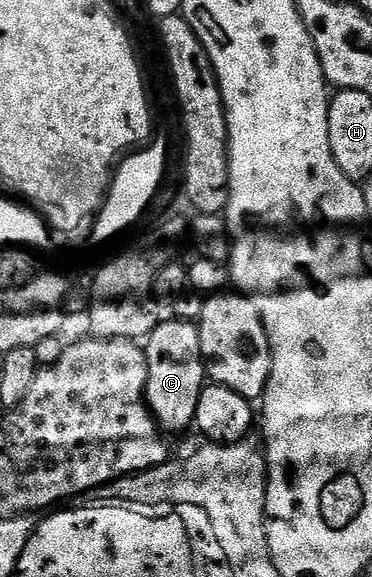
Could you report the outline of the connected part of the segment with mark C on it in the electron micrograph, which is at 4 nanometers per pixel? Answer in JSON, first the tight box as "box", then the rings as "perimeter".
{"box":[144,321,208,435],"perimeter":[[[159,321],[158,327],[145,339],[144,349],[148,370],[146,402],[159,427],[173,435],[194,426],[196,404],[200,404],[200,392],[207,385],[208,375],[200,352],[197,325],[193,322],[169,321]]]}

